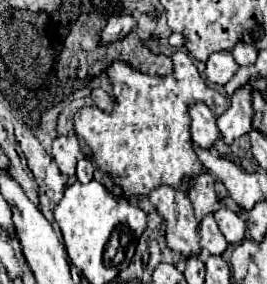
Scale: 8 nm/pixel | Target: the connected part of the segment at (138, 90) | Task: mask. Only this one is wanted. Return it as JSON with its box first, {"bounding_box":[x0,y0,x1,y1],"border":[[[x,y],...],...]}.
{"bounding_box":[74,51,228,197],"border":[[[176,51],[172,61],[174,73],[166,77],[144,75],[124,61],[110,63],[106,75],[114,95],[112,113],[104,113],[92,105],[78,109],[74,115],[74,131],[92,151],[88,159],[102,173],[110,175],[128,197],[148,195],[160,185],[188,191],[190,181],[204,169],[190,137],[188,109],[196,103],[210,105],[216,115],[228,109],[228,99],[200,77],[186,51]]]}

